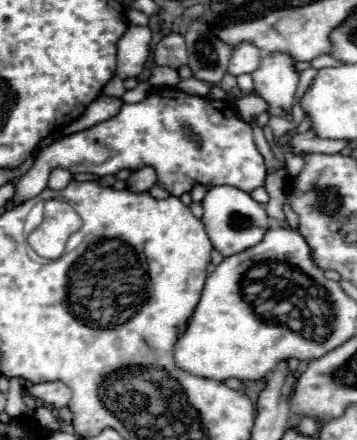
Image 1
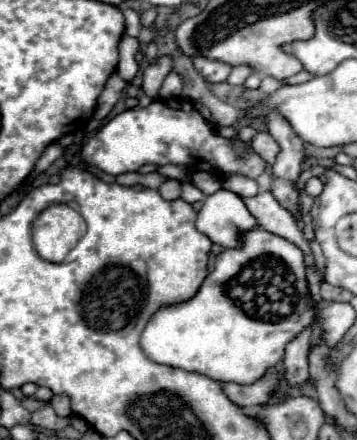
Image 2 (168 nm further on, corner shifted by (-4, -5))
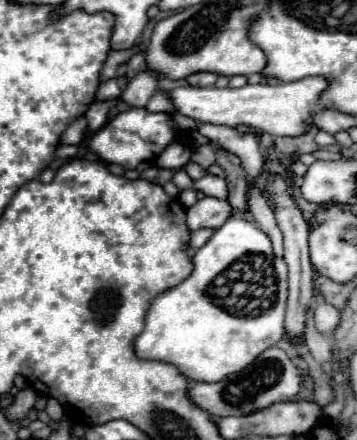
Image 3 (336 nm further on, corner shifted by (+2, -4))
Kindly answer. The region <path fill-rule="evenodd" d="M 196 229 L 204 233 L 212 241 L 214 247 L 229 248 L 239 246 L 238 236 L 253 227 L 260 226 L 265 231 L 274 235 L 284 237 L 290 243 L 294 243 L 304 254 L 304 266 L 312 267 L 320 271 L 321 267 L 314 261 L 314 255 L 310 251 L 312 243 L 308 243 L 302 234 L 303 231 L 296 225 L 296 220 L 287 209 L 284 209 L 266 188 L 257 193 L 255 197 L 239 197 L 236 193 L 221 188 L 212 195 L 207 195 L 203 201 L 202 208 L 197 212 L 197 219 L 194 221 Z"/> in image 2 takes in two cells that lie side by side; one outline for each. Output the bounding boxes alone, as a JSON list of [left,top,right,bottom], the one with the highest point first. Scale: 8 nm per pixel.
[[194,188,257,248],[241,188,321,271]]

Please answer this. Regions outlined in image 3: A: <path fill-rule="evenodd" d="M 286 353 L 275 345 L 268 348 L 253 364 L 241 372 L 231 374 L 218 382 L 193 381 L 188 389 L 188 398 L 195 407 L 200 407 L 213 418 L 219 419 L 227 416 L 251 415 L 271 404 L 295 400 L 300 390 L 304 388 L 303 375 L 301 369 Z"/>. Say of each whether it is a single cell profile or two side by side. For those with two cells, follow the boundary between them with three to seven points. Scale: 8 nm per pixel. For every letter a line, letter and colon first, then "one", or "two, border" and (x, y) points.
A: one

